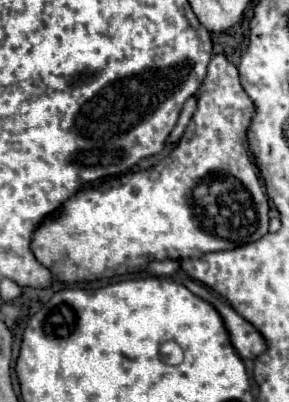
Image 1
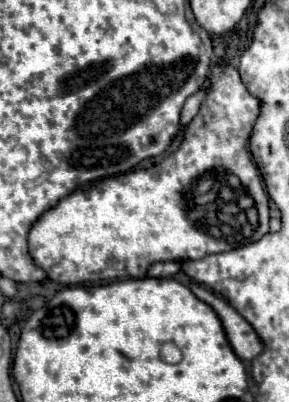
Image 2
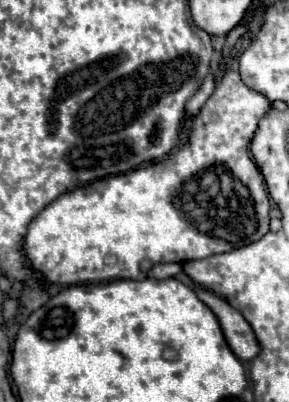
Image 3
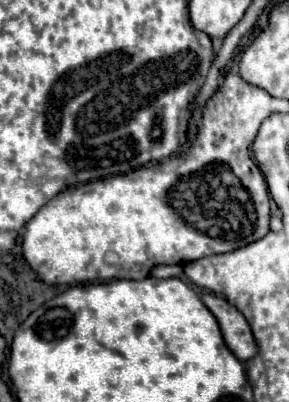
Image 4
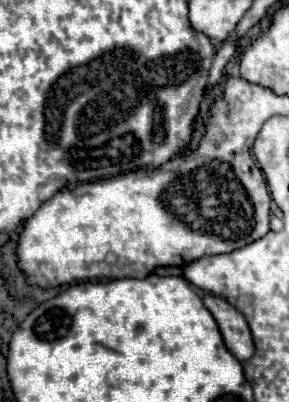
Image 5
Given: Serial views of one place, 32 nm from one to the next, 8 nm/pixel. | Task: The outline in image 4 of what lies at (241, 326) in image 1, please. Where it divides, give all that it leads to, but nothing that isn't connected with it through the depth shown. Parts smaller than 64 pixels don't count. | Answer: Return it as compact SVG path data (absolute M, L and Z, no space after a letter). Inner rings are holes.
M210 292L202 294L202 302L216 316L222 336L224 336L224 342L232 350L232 354L240 362L250 360L258 348L256 348L252 330L250 330L248 322L244 320L244 316L236 308L232 308L224 298L210 294Z

